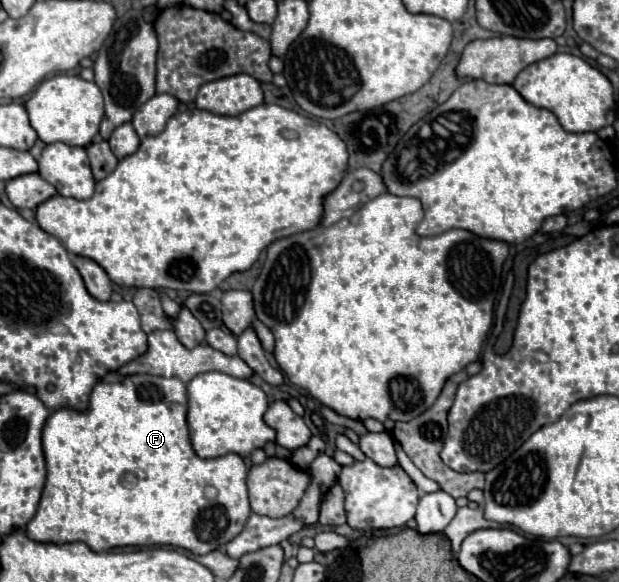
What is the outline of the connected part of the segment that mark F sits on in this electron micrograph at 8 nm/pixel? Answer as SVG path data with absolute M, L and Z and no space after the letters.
M127 375L123 381L117 381L117 383L97 383L91 391L87 409L79 411L73 407L61 407L49 415L45 429L43 429L43 451L45 451L45 461L47 461L47 481L45 481L45 489L43 489L37 513L25 527L27 537L33 541L49 541L49 543L83 541L97 553L109 551L113 547L127 547L127 545L135 545L135 547L173 545L173 547L189 549L195 555L205 555L209 551L225 547L231 539L235 539L243 531L251 515L251 507L247 499L247 485L245 485L247 467L243 459L235 453L229 453L217 459L201 459L195 455L191 441L189 441L189 431L187 431L187 385L179 381L179 377L167 379L167 377L157 377L157 375Z

